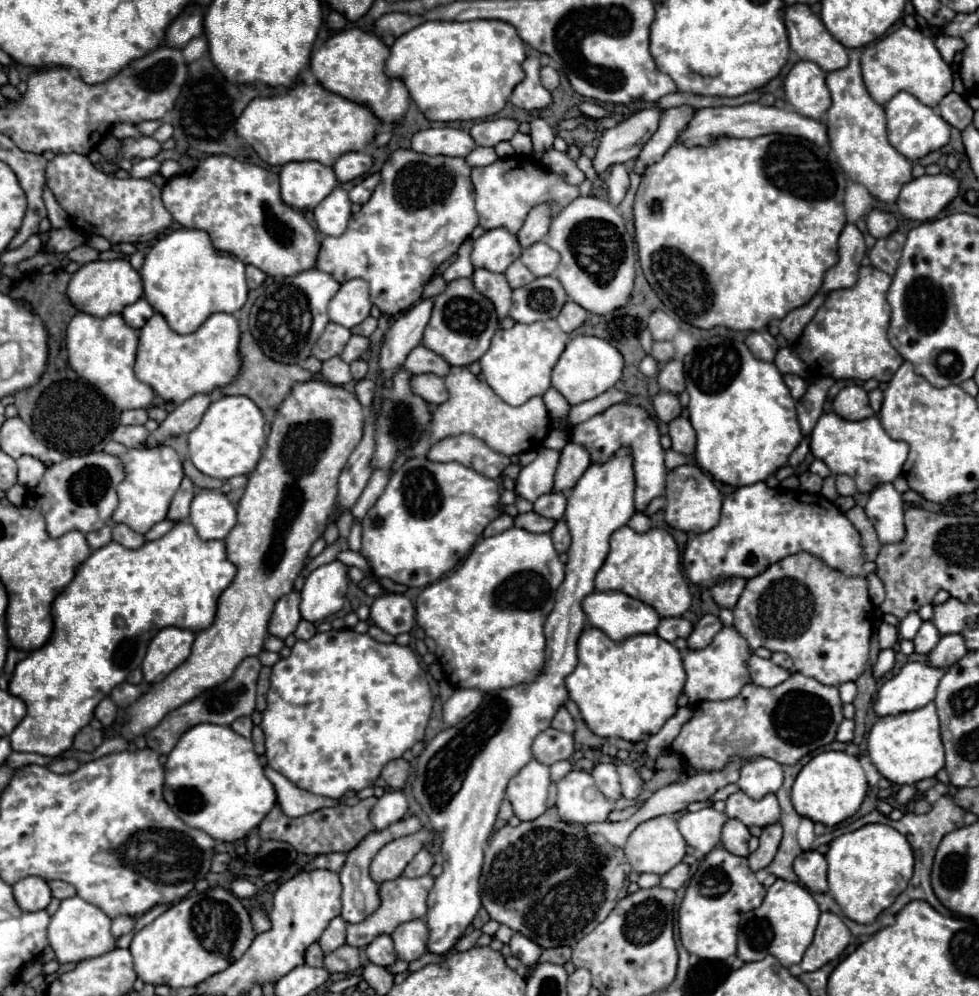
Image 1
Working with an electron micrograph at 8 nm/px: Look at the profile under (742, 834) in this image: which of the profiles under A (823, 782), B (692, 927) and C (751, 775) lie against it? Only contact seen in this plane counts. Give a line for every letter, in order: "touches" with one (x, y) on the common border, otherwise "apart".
A: apart
B: touches (733, 853)
C: apart

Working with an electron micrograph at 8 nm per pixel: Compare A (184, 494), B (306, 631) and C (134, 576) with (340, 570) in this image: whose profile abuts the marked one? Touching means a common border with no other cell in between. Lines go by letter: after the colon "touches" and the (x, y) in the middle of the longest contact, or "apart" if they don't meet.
A: apart
B: touches (309, 620)
C: apart

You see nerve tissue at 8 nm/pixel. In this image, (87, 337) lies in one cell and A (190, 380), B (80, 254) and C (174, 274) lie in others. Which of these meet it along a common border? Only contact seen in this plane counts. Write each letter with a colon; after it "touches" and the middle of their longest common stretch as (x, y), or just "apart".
A: touches (134, 370)
B: apart
C: apart

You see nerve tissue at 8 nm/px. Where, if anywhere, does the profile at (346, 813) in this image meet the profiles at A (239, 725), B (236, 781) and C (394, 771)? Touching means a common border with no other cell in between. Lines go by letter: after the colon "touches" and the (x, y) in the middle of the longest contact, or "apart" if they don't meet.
A: apart
B: touches (265, 815)
C: apart

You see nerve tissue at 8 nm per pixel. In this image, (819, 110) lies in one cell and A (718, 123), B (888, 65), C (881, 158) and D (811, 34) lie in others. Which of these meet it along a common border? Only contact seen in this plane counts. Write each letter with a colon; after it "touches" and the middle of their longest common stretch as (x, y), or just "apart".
A: touches (805, 115)
B: apart
C: touches (830, 96)
D: touches (813, 62)

